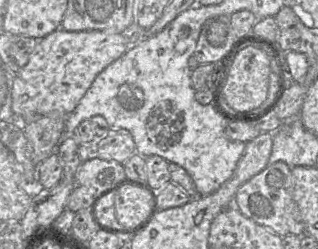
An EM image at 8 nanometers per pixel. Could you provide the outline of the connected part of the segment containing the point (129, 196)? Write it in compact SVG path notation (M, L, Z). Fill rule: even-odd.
M127 184L115 195L116 218L124 226L121 228L135 228L146 218L150 208L150 193L143 188Z

